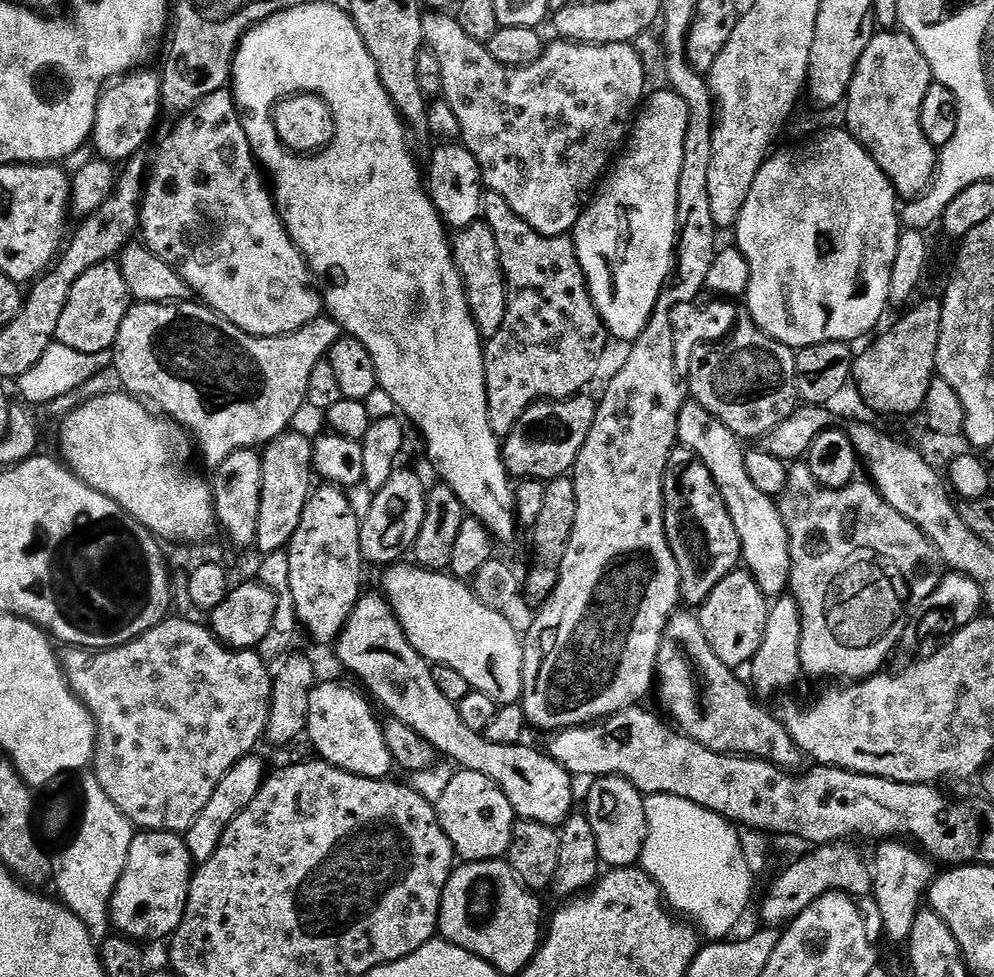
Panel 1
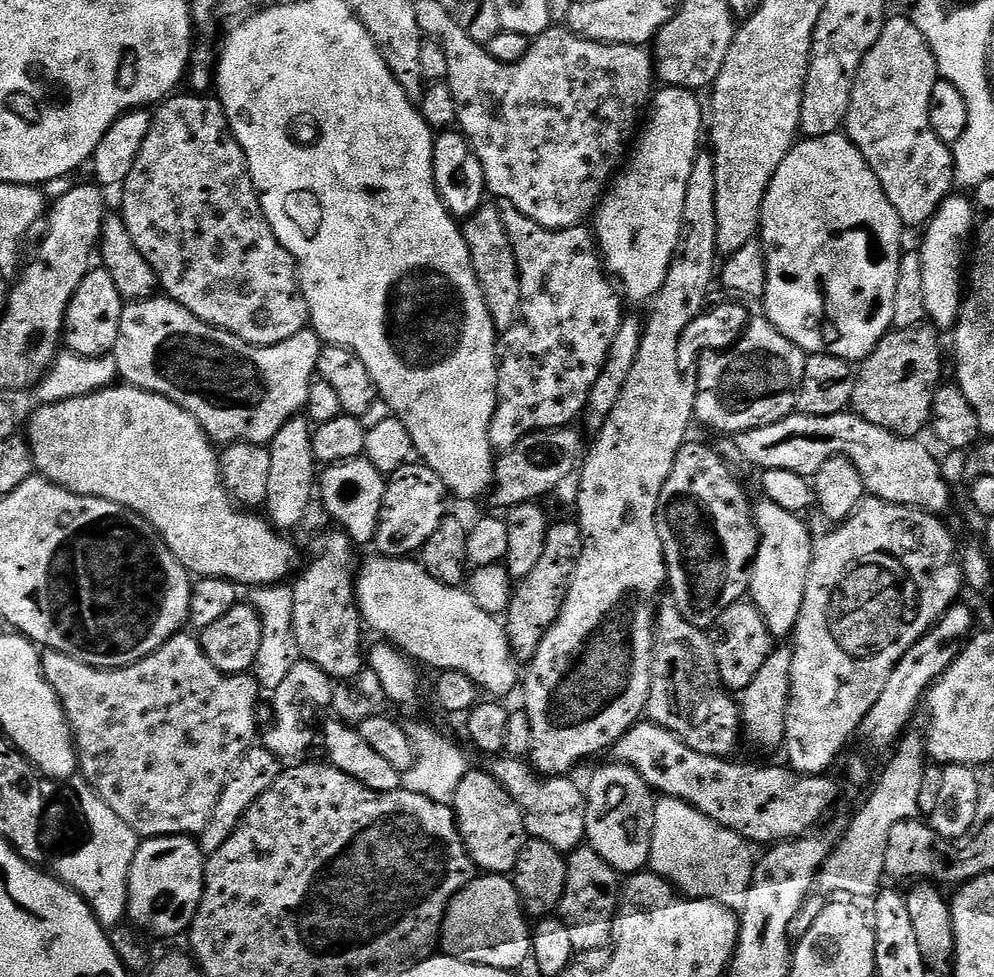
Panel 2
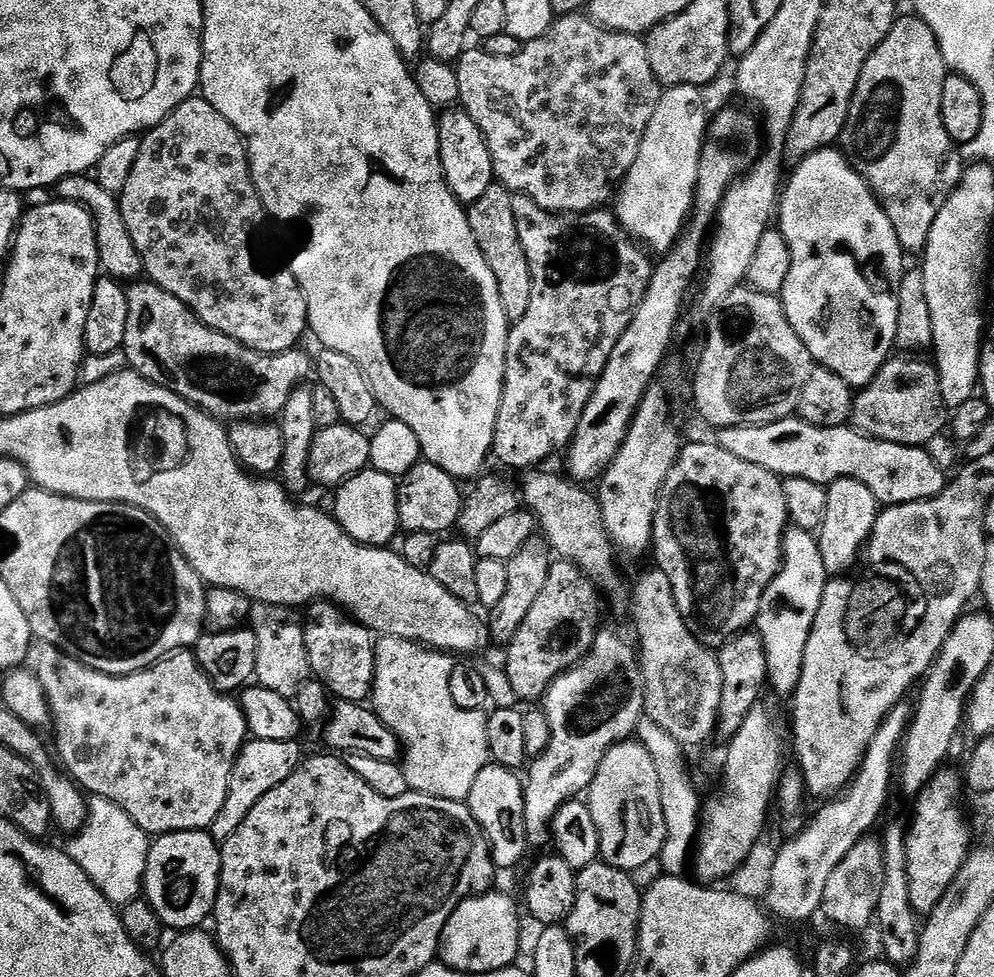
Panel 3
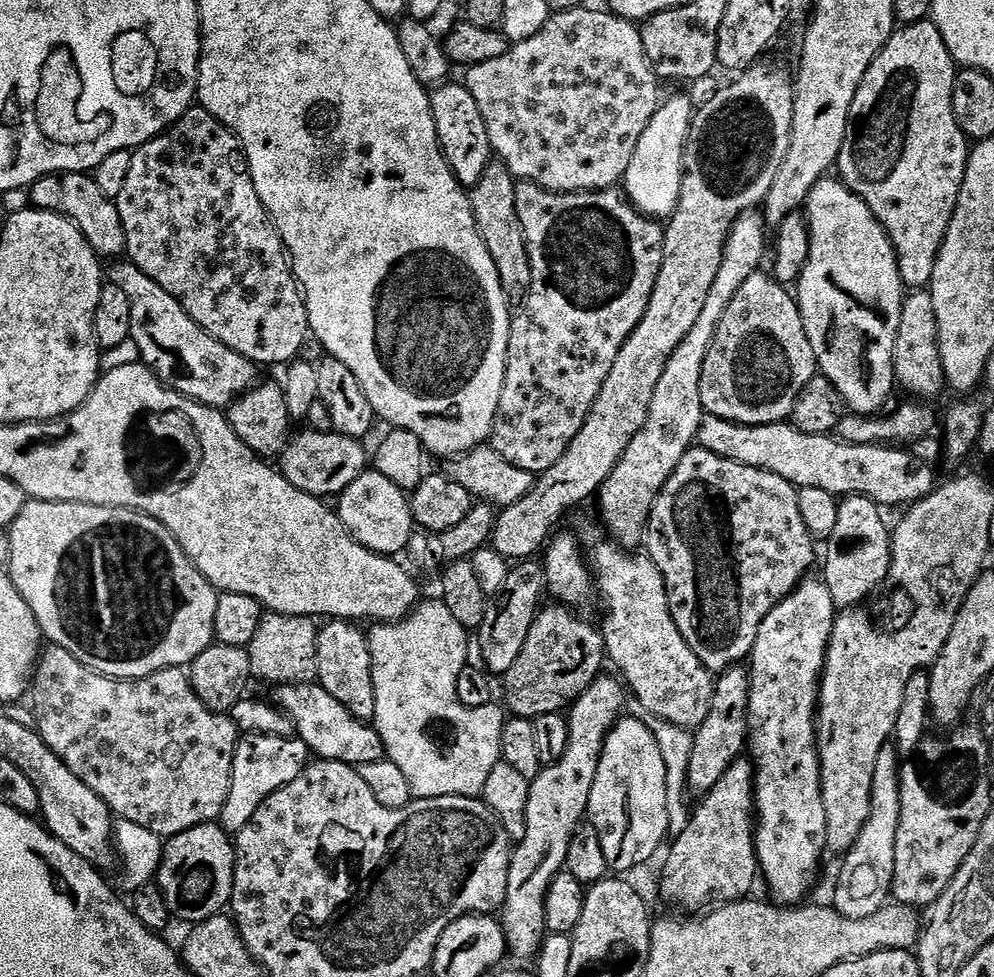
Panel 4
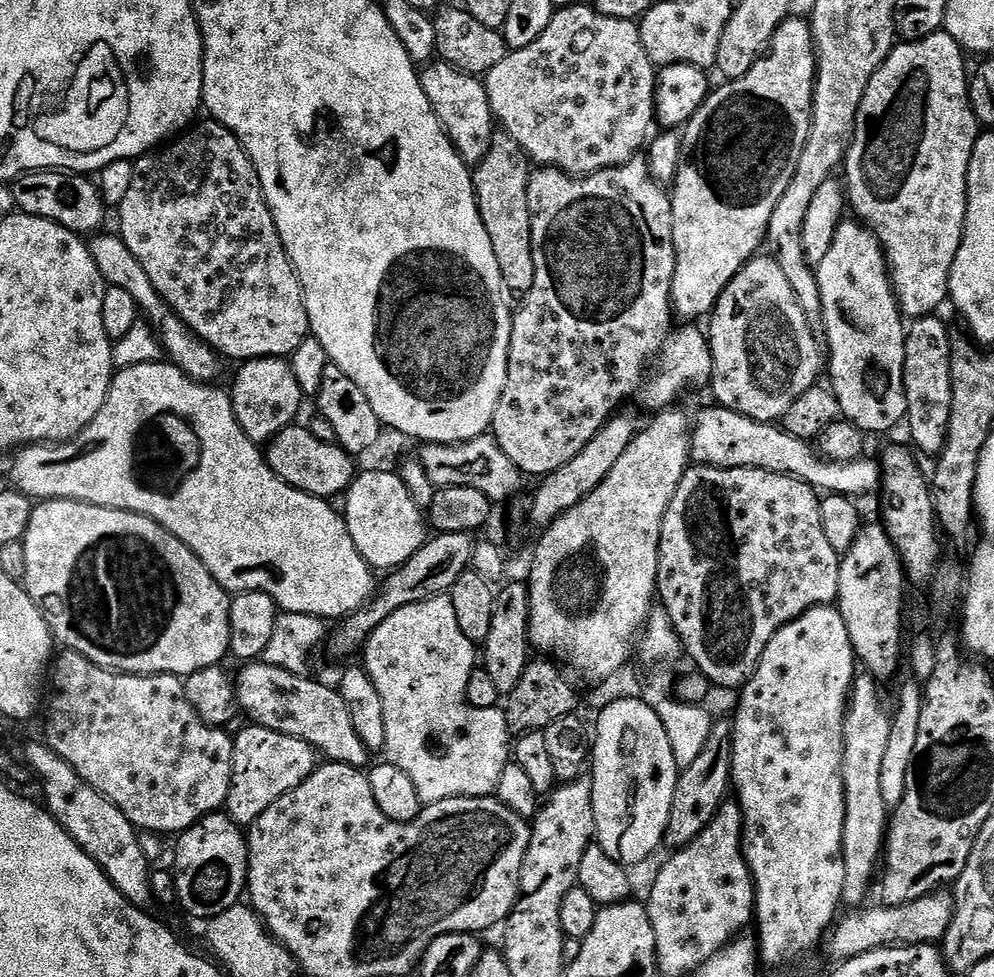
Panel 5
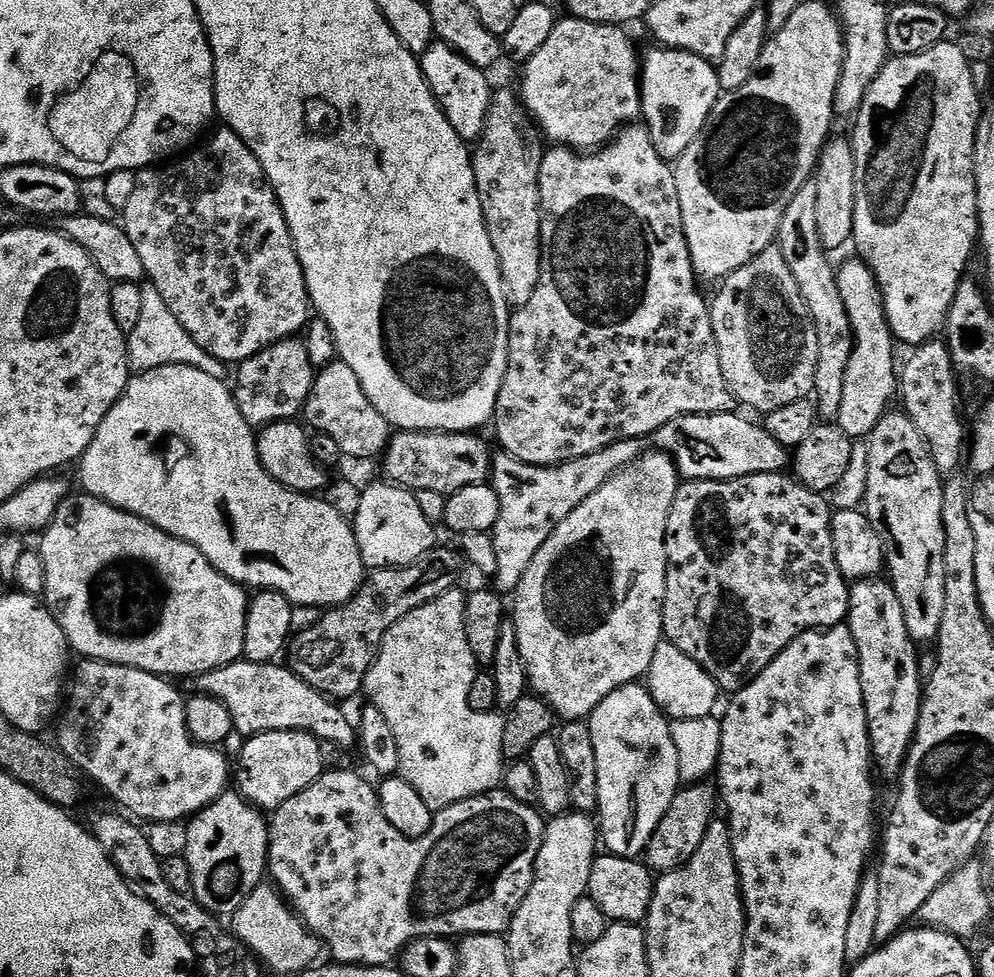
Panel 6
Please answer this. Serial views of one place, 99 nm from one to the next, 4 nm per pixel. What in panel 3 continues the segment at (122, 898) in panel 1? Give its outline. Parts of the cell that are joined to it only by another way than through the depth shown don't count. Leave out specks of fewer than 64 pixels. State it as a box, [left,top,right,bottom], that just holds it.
[142,831,221,930]

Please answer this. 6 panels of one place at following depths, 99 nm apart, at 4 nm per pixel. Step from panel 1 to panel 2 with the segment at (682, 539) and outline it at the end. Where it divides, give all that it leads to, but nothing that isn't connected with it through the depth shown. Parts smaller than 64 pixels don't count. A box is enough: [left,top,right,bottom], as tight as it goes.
[656,443,760,630]

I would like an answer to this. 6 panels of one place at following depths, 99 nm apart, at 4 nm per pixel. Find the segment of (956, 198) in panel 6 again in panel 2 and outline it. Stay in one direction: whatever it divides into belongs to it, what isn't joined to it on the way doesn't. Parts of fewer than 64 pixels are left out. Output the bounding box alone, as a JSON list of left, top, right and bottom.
[843,14,954,226]

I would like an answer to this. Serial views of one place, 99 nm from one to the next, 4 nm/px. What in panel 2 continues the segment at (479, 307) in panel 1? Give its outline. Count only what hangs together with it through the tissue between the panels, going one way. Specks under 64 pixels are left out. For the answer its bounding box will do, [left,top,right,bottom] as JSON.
[462,203,520,334]

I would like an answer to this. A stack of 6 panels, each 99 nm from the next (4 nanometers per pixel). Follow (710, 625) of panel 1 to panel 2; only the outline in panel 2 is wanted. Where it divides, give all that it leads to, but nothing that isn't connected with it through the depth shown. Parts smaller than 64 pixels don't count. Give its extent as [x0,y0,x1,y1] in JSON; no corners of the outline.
[710,602,774,694]

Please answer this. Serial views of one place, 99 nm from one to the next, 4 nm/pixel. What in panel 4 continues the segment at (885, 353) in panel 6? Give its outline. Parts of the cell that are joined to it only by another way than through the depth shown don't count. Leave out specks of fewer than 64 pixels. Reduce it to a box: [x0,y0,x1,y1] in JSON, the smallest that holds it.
[794,178,906,416]

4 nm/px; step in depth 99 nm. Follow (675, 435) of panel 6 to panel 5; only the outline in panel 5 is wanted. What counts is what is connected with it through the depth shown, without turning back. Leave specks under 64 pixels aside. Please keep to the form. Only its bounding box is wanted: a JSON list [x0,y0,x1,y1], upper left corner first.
[690,406,881,498]

